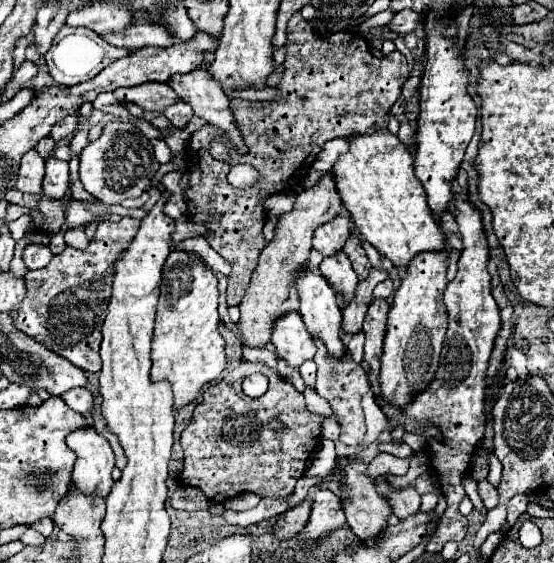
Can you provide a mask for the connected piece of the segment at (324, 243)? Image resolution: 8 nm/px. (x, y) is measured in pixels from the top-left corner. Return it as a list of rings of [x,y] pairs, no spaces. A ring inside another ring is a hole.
[[[336,216],[336,220],[316,228],[314,232],[314,248],[324,256],[338,254],[350,236],[350,218]]]

